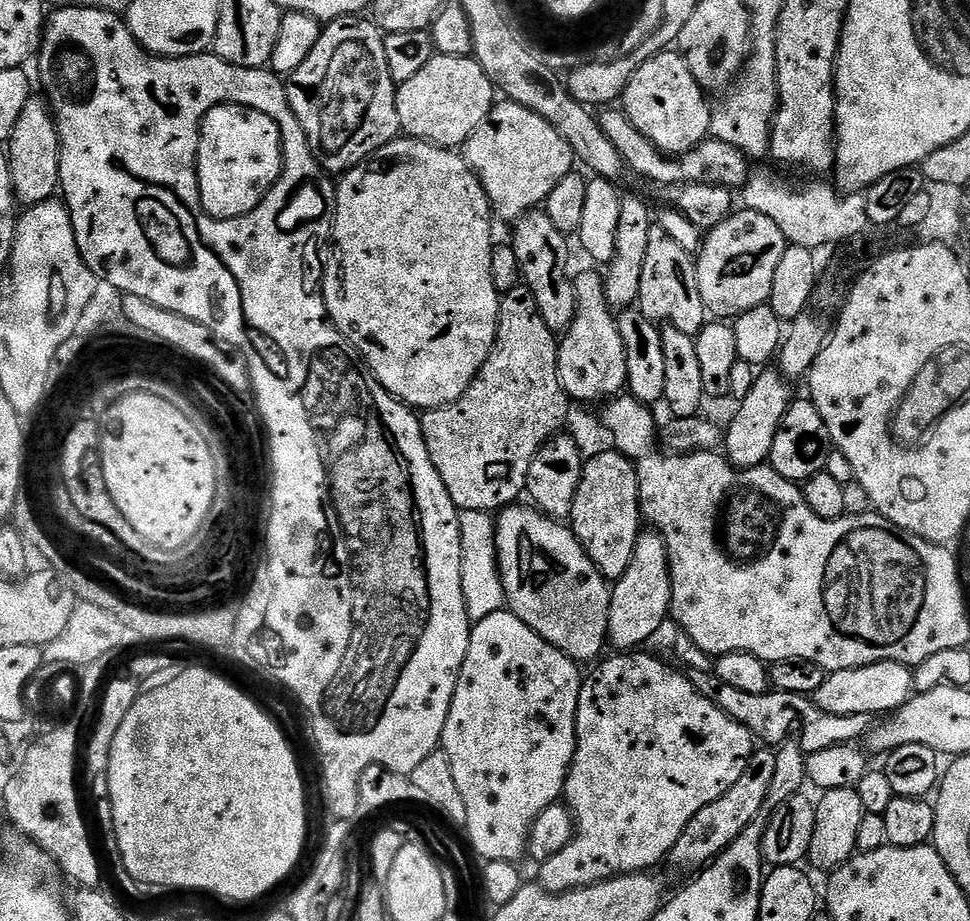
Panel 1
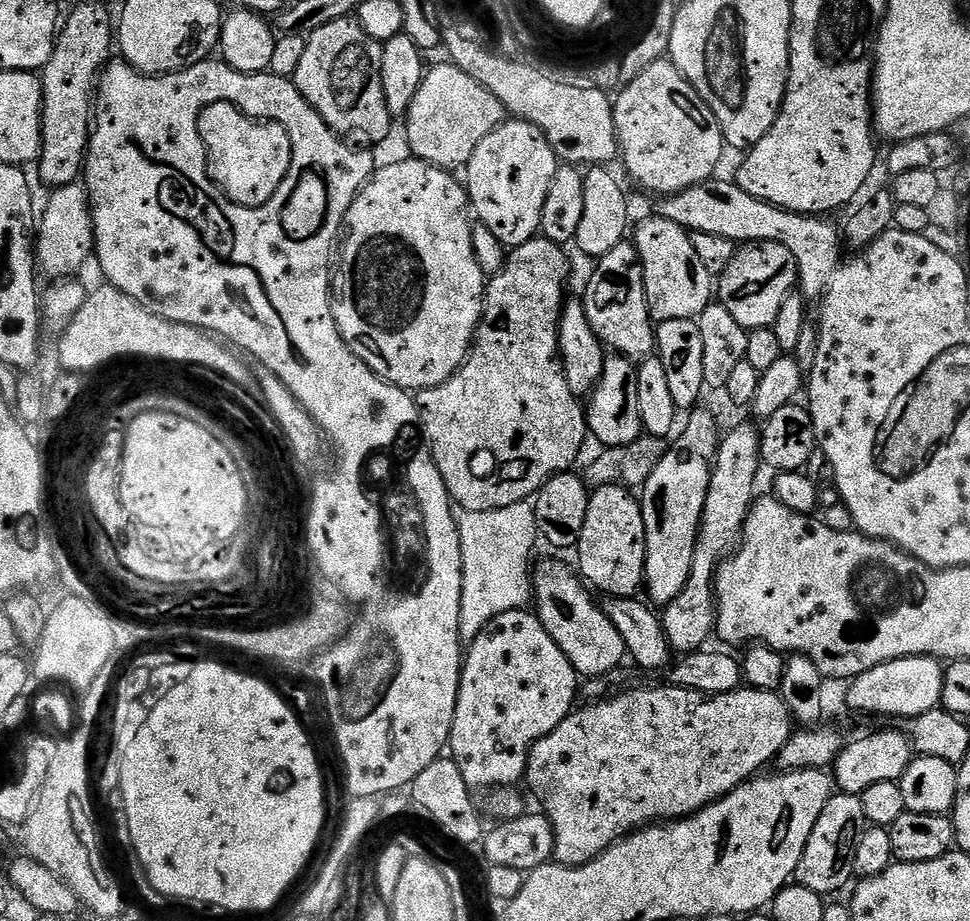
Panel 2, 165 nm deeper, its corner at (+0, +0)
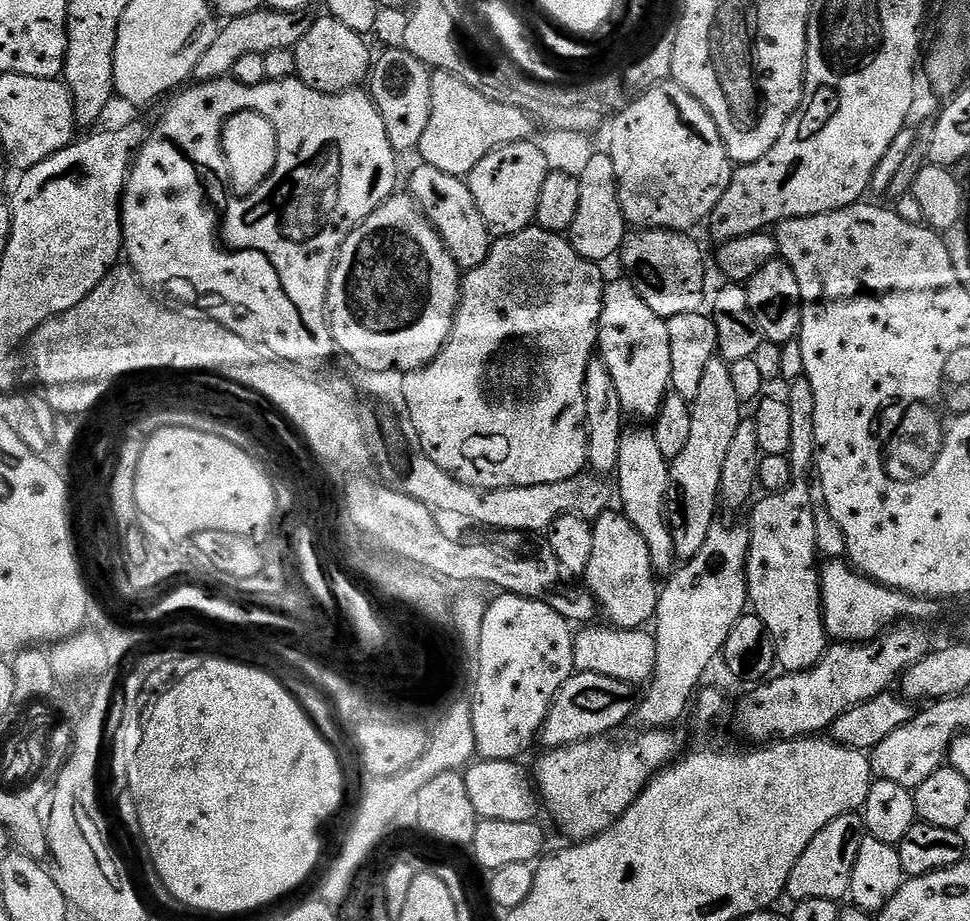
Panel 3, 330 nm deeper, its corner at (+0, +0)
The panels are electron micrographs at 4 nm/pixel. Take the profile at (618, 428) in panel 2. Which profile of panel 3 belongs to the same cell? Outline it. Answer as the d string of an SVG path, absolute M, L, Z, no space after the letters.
M625 427L620 435L618 462L614 473L614 479L620 483L618 504L620 500L619 507L622 509L622 514L646 541L653 569L657 573L668 574L673 571L677 563L674 540L670 538L668 519L664 516L664 501L668 495L669 461L664 459L662 450L658 450L658 442L654 442L651 427L636 427L640 428Z

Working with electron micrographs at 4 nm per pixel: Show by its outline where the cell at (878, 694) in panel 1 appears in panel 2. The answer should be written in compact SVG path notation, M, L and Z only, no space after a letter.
M907 656L901 660L888 660L866 670L847 685L848 704L856 712L877 712L880 716L911 718L926 714L937 707L942 694L945 665L930 656Z

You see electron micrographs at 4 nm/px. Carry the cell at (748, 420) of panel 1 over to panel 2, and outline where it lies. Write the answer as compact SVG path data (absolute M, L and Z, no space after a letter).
M740 424L729 432L725 431L716 449L704 513L700 519L700 533L696 539L694 562L690 566L690 578L686 578L682 594L662 608L665 638L670 648L677 653L687 654L703 649L707 645L704 643L708 635L713 635L716 626L716 570L735 549L744 531L744 523L757 495L756 475L760 468L759 431L748 424Z

